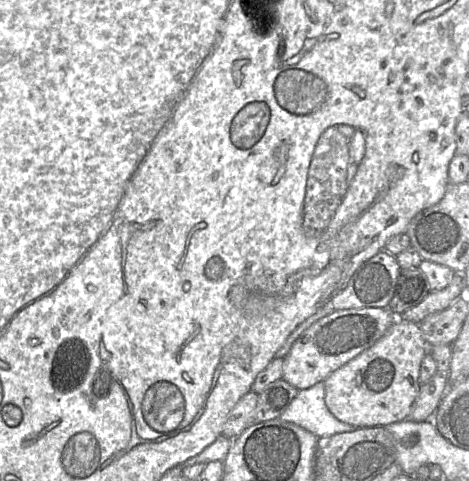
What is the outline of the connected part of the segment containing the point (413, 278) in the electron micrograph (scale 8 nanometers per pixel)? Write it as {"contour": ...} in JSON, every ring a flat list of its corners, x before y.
{"contour":[[419,267,401,268,394,295,387,308,393,315,399,316,418,305,429,292,428,279]]}

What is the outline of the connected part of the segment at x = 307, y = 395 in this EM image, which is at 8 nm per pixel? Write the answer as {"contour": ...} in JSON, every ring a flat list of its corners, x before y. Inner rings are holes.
{"contour":[[324,381,318,382,310,388,298,390,296,397,280,415,279,419,285,422,296,424,313,433,318,438,329,437,338,433,352,432,357,429,352,425,339,421,329,411,325,404]]}

